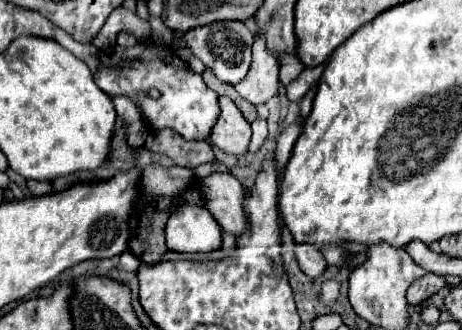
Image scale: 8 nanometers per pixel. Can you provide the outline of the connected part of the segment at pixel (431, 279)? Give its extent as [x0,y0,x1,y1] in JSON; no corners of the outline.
[407,274,445,304]

